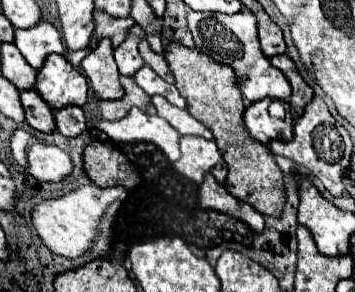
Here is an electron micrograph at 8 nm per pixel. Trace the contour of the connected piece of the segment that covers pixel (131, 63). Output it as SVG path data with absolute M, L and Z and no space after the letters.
M134 25L126 37L126 41L114 49L114 57L122 75L134 75L142 65L142 57L138 53L138 43L144 39L144 31L140 25Z

